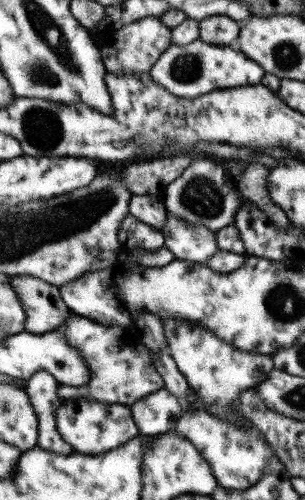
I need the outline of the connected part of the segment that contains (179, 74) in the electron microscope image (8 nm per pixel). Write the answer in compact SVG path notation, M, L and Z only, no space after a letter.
M196 39L192 44L173 44L154 62L150 78L176 97L198 98L218 89L230 89L246 85L258 85L264 77L262 66L246 57L232 46L212 45Z

